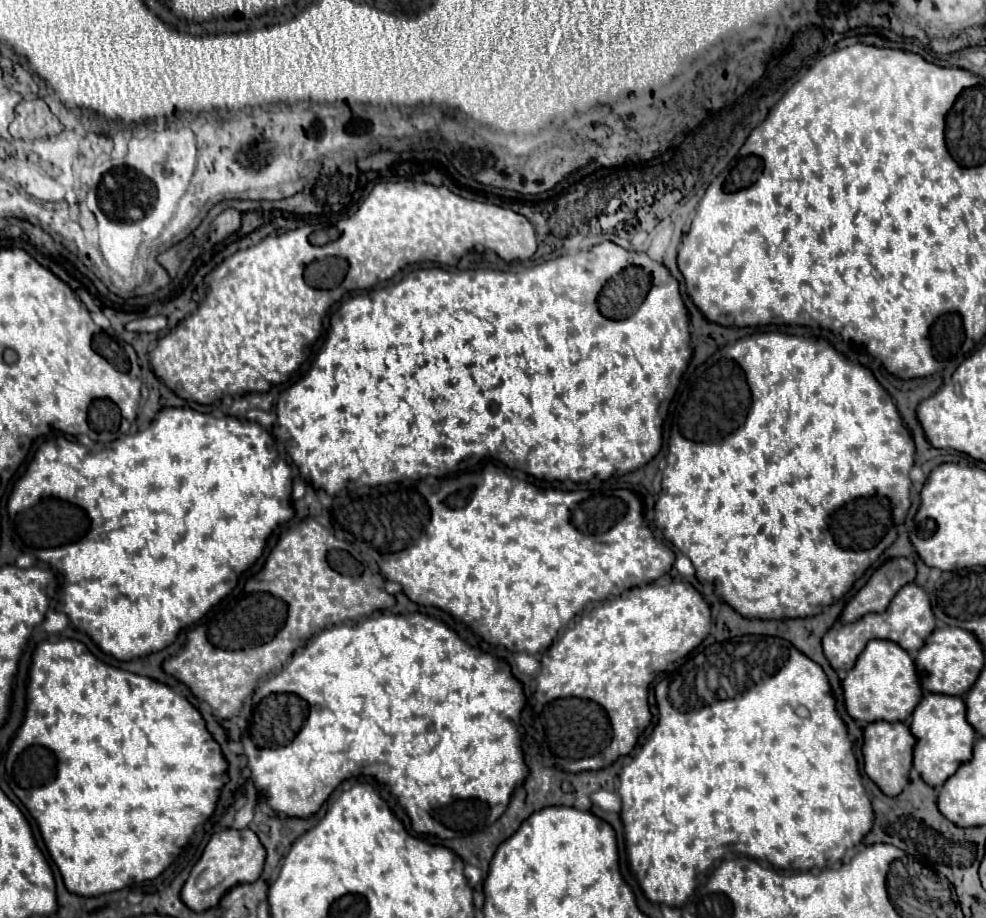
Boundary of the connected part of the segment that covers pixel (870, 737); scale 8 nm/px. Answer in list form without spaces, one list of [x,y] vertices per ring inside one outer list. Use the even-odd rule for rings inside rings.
[[[871,722],[865,728],[865,746],[863,746],[863,756],[865,756],[865,772],[867,776],[887,794],[887,796],[897,796],[903,786],[909,780],[909,772],[913,768],[913,748],[915,748],[915,736],[909,730],[907,722]]]

